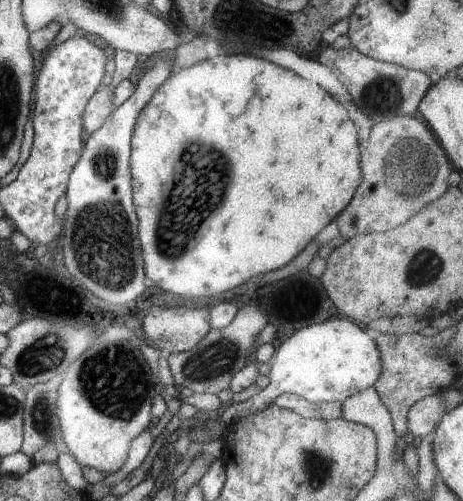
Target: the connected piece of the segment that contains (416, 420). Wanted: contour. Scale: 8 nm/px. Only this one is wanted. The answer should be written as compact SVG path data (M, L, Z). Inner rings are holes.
M439 394L427 395L419 399L406 414L408 433L420 437L430 434L444 415L444 411L445 406Z

